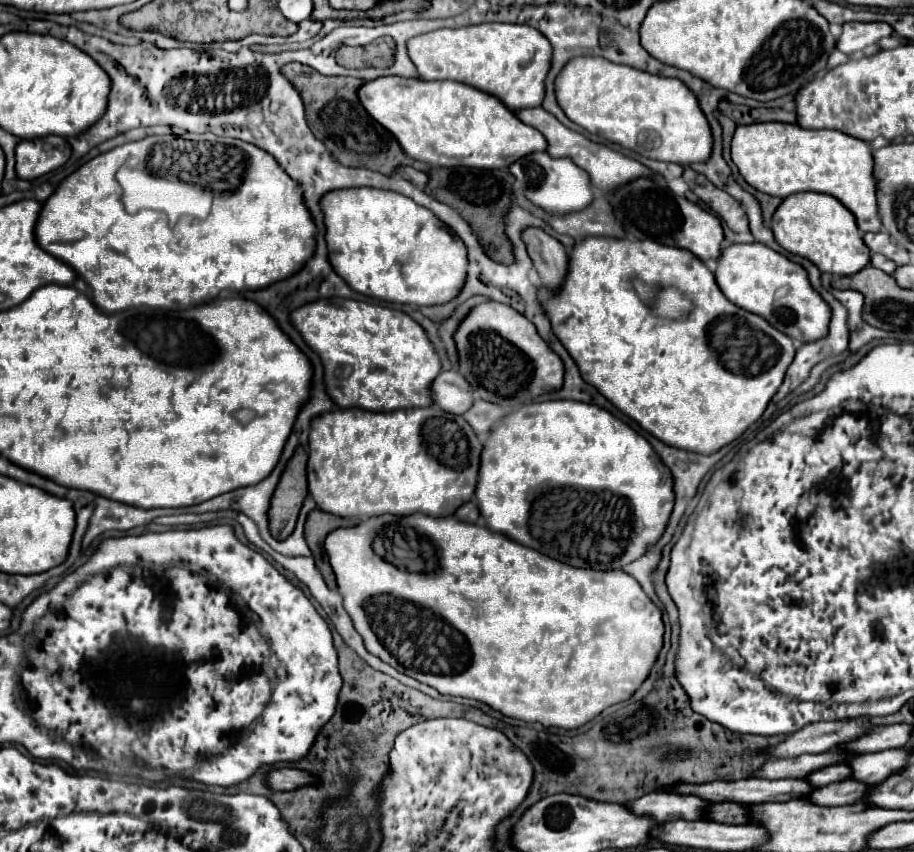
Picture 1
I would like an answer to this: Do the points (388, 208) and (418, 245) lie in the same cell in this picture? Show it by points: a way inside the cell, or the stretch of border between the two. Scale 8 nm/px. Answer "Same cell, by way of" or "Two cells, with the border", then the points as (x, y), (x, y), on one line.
Same cell, by way of (416, 244)

